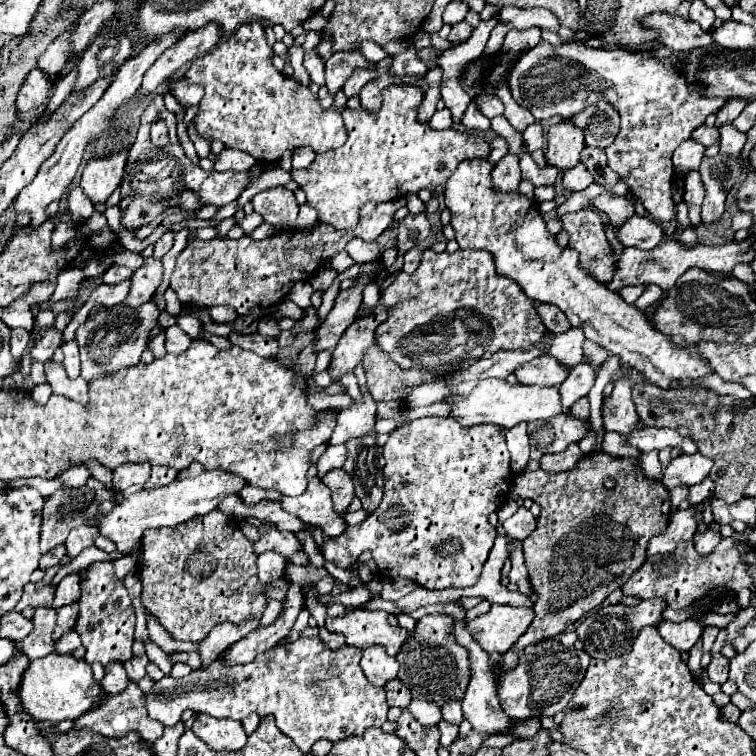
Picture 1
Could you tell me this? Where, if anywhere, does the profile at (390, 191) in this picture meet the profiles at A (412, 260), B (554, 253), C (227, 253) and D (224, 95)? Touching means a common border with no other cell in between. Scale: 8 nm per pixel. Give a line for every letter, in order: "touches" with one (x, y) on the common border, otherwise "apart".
A: apart
B: touches (456, 168)
C: touches (359, 215)
D: touches (345, 135)

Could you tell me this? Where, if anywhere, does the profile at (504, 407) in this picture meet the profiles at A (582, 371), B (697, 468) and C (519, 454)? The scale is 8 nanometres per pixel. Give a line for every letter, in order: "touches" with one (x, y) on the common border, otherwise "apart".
A: touches (559, 399)
B: apart
C: touches (517, 424)

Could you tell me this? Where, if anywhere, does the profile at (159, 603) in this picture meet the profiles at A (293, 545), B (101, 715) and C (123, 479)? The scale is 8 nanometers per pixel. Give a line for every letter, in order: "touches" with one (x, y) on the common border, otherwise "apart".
A: touches (253, 549)
B: apart
C: apart

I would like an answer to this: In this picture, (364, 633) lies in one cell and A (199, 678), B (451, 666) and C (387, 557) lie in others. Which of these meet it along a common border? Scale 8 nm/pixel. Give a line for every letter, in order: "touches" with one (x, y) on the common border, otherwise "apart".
A: touches (354, 646)
B: touches (403, 644)
C: apart

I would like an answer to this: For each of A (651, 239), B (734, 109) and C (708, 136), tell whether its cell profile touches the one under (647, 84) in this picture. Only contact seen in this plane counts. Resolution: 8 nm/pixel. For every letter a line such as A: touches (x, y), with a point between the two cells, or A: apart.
A: touches (654, 219)
B: touches (722, 106)
C: touches (694, 129)

